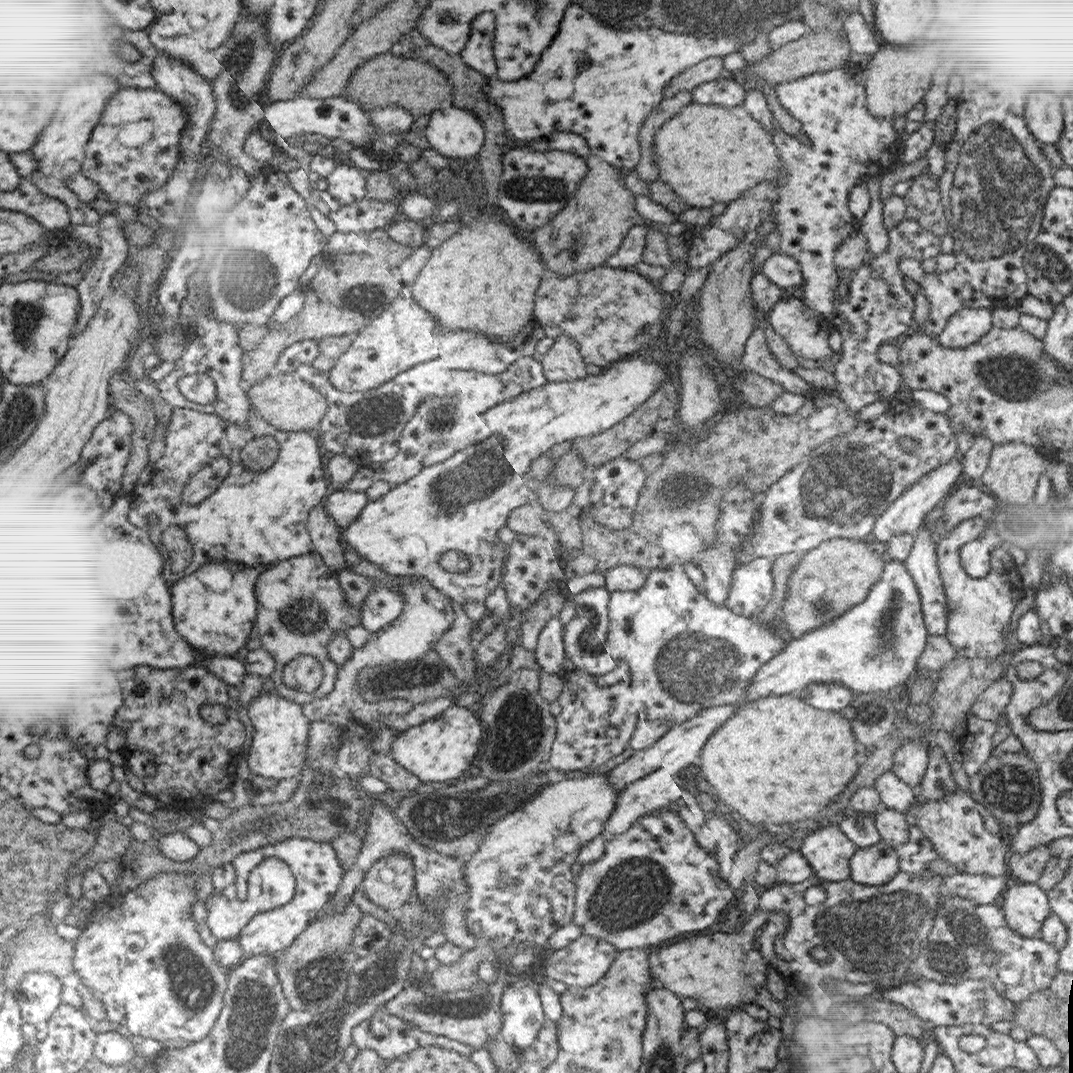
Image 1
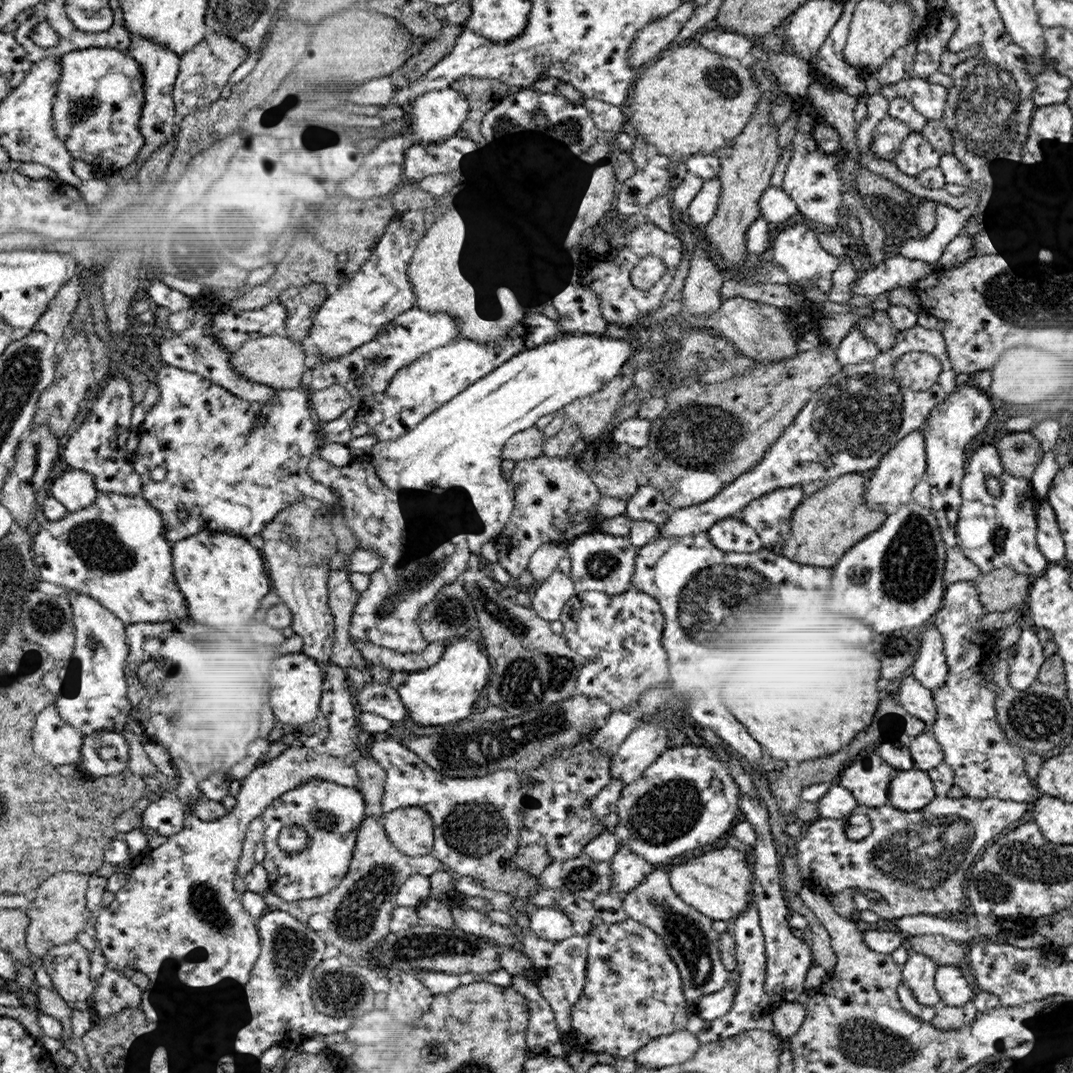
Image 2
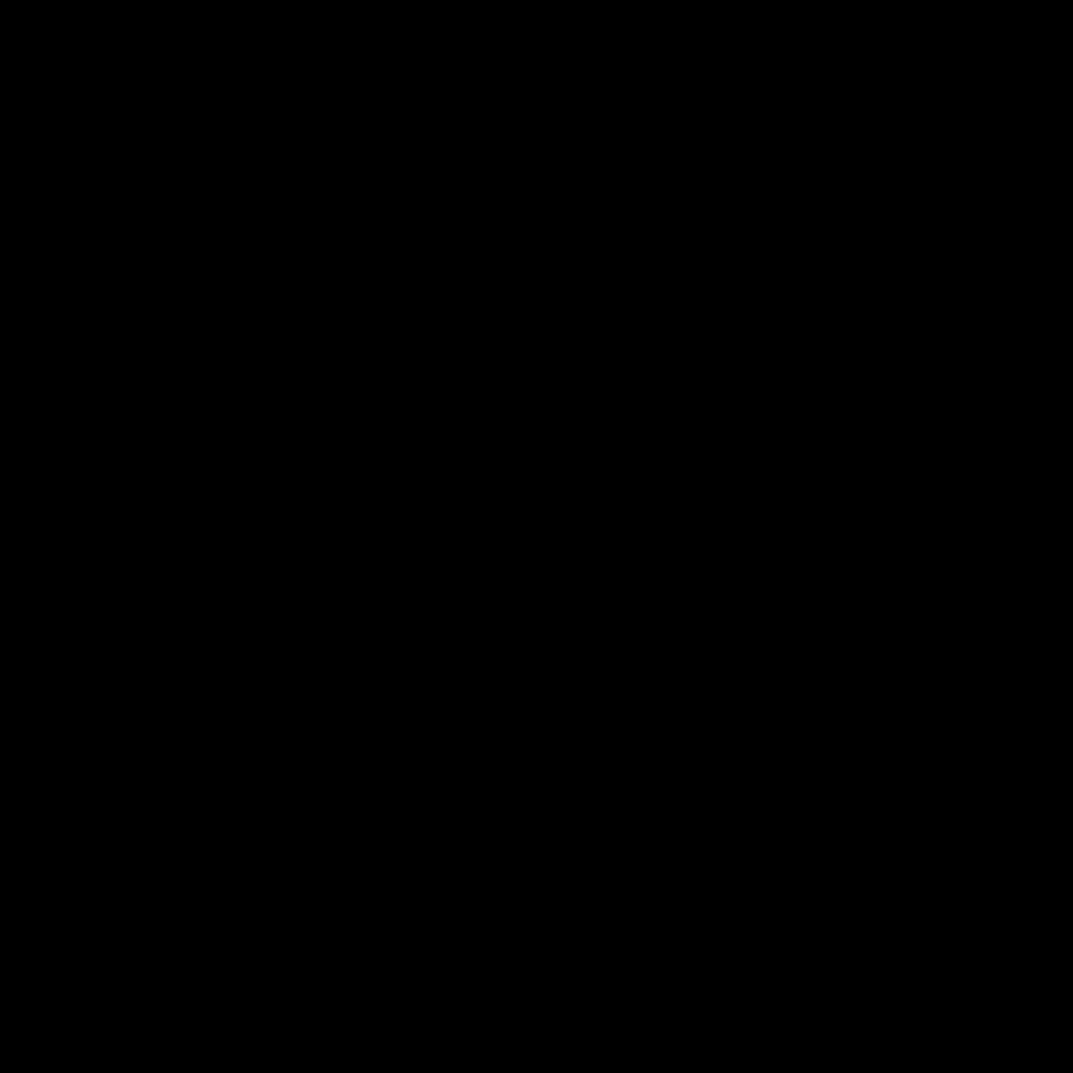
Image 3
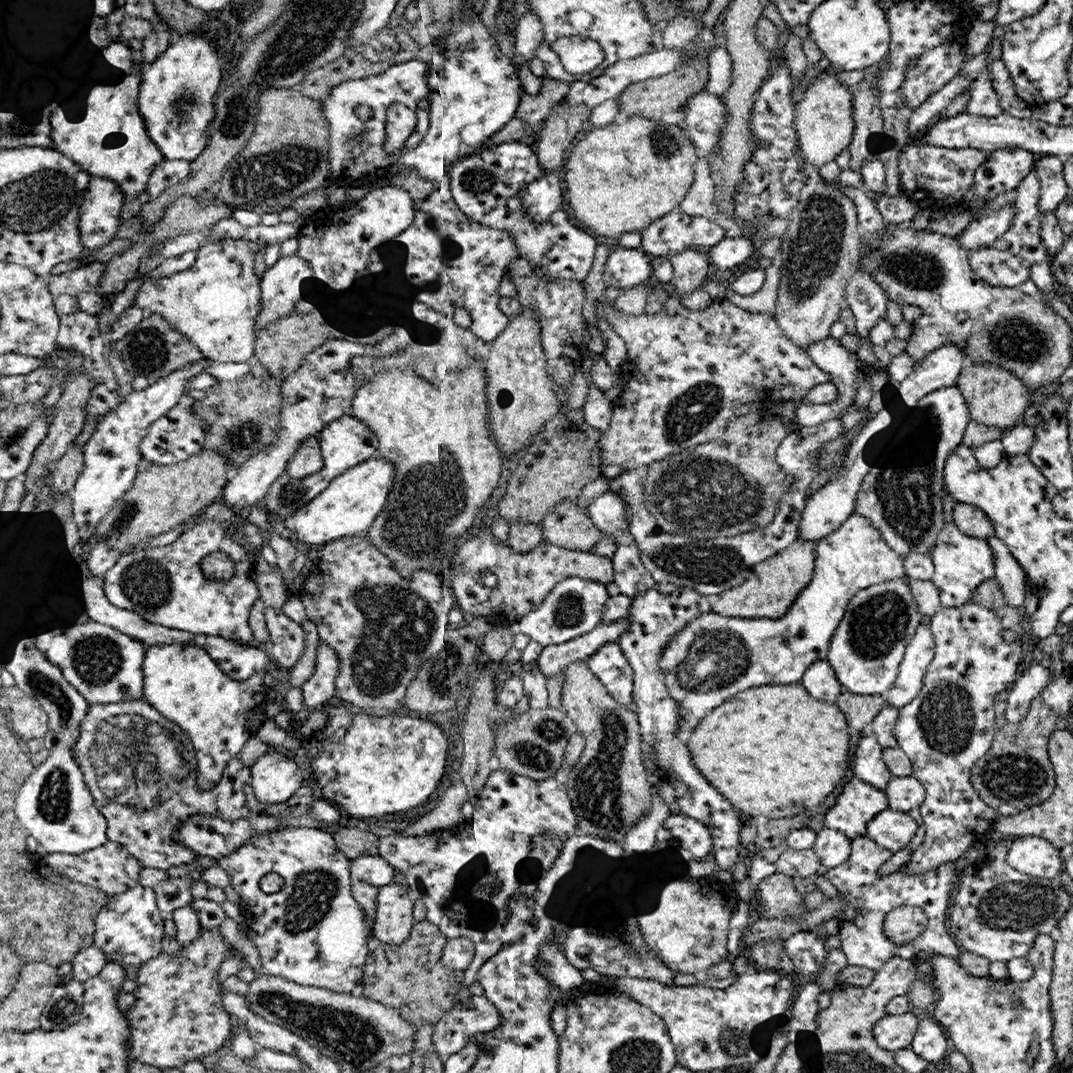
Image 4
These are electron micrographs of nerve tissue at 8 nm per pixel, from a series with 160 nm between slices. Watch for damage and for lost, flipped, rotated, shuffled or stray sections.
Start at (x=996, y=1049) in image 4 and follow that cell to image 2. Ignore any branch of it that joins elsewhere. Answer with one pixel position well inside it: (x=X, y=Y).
(x=1047, y=973)

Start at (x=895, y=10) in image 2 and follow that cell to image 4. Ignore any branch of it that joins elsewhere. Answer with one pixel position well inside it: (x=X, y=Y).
(x=825, y=124)

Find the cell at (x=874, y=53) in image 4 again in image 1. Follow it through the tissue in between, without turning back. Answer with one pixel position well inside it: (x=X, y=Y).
(x=906, y=2)

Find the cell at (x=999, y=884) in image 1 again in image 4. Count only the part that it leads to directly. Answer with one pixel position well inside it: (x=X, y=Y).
(x=869, y=899)

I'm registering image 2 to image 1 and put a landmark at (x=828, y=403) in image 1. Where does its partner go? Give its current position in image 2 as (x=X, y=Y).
(x=837, y=335)

